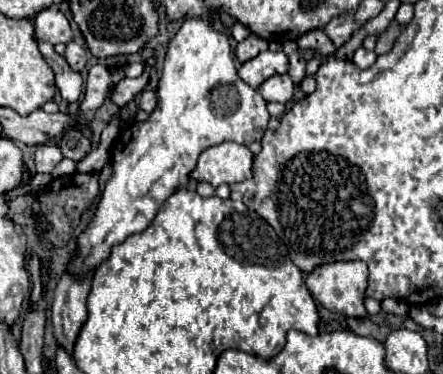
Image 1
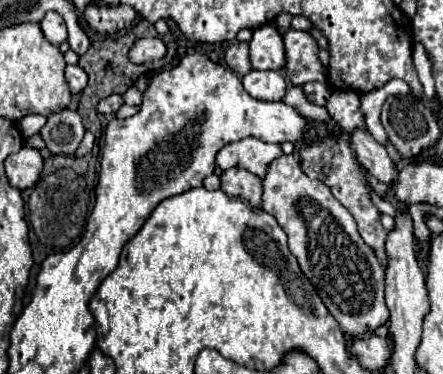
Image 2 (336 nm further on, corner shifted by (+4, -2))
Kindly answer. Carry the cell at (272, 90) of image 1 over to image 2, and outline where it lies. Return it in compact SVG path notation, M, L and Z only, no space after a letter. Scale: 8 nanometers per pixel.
M249 71L241 77L245 91L259 101L281 101L287 87L279 71Z

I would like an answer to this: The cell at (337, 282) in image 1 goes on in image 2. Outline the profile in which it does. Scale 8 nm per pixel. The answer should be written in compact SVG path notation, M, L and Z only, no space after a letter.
M281 155L267 165L261 209L271 213L283 227L289 237L289 251L297 257L301 271L313 283L345 335L361 337L387 323L383 265L375 251L363 243L351 213L331 195L325 183L303 173L295 155Z

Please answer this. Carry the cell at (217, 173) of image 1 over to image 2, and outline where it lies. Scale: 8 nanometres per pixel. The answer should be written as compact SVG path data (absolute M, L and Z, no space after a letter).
M243 137L241 141L227 143L217 153L217 165L225 171L229 167L245 167L259 177L265 177L267 165L283 155L281 145L265 143L257 137Z

